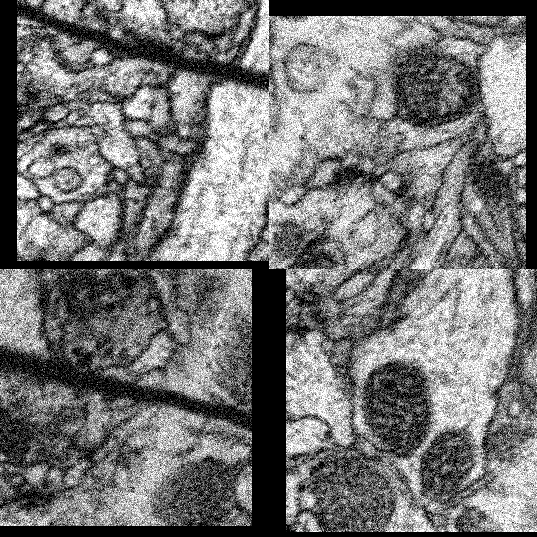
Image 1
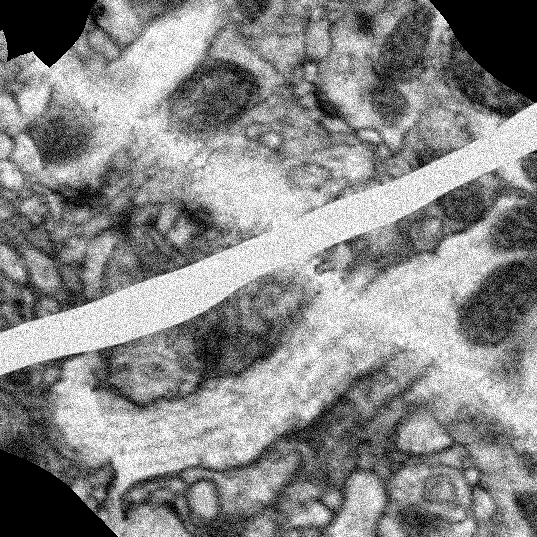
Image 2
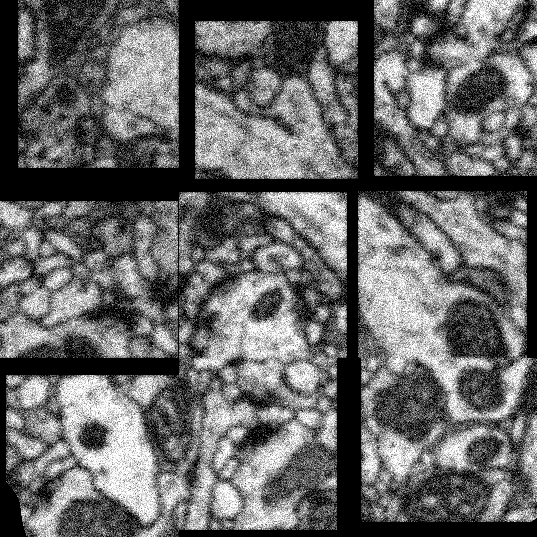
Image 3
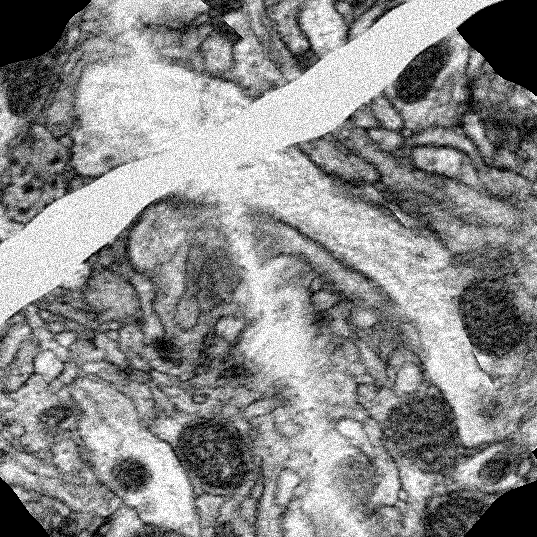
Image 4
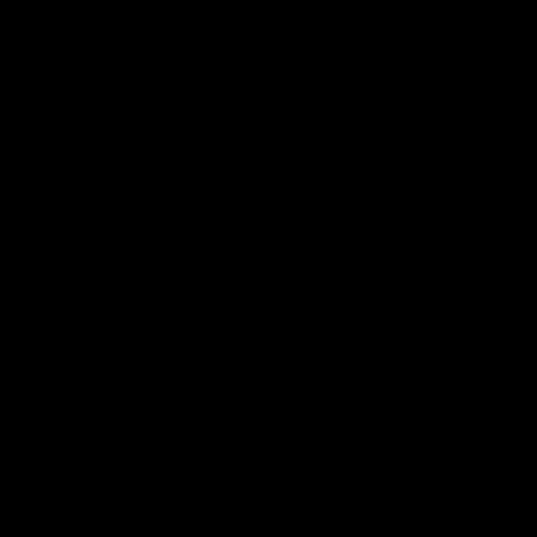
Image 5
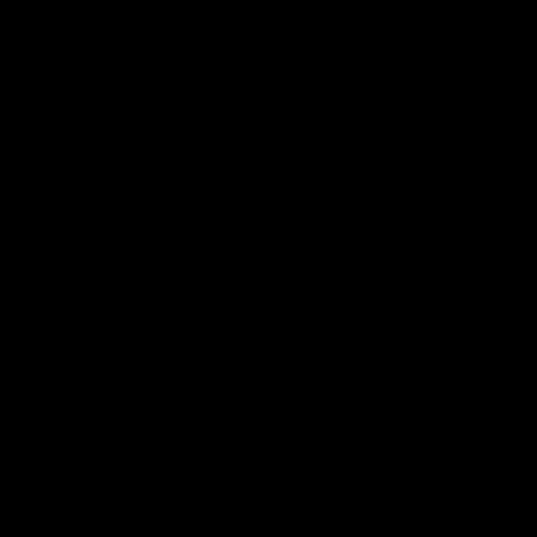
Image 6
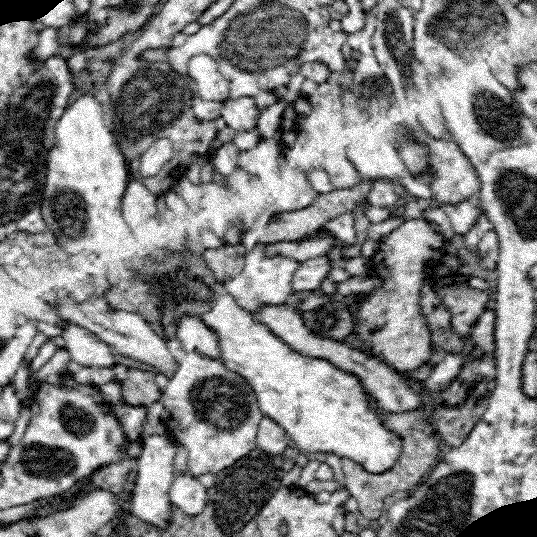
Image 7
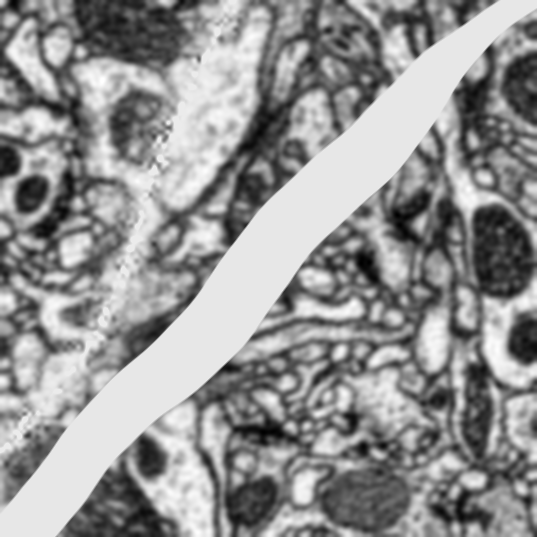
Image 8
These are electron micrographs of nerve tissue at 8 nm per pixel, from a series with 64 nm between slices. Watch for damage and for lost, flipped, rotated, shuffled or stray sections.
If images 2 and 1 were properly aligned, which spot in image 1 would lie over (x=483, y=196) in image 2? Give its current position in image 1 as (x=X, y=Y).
(x=497, y=464)

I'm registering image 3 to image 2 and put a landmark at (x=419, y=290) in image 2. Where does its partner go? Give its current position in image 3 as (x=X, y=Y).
(x=403, y=325)

